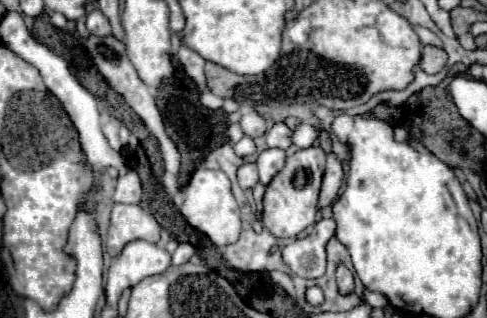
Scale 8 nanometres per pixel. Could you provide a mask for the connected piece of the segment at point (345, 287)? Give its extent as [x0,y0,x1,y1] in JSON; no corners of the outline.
[337,266,353,296]

